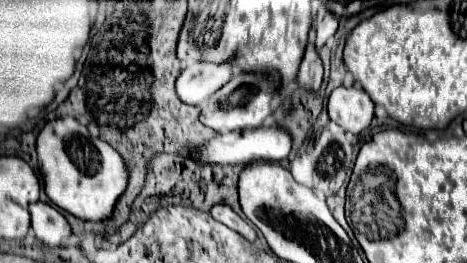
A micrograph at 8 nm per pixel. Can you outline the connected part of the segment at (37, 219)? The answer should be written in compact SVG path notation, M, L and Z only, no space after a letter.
M32 203L32 231L36 239L48 247L62 247L72 237L72 227L66 217L48 203Z

